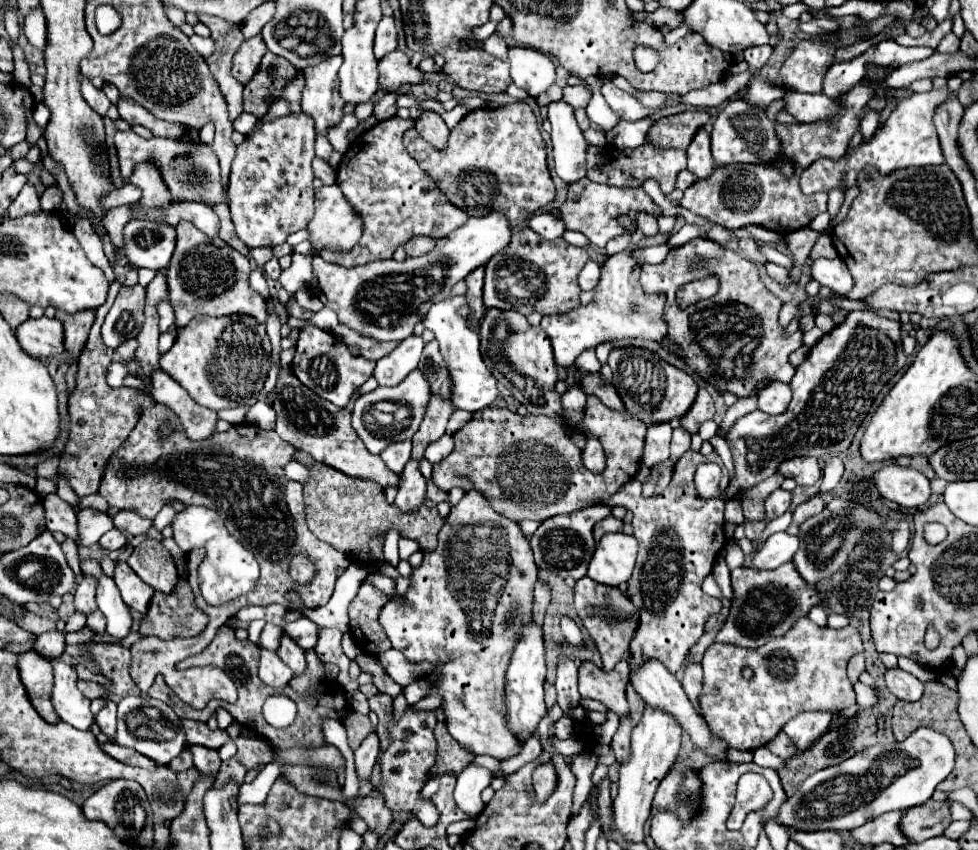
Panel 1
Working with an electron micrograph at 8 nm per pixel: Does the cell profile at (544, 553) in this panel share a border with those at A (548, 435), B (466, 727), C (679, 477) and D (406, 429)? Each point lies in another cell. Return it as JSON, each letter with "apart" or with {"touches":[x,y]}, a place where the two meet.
{"A":{"touches":[570,512]},"B":{"touches":[533,554]},"C":{"touches":[606,504]},"D":"apart"}

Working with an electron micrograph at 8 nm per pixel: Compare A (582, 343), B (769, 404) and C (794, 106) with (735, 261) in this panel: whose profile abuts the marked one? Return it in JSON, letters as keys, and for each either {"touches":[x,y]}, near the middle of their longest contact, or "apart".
{"A":{"touches":[664,318]},"B":{"touches":[776,380]},"C":"apart"}

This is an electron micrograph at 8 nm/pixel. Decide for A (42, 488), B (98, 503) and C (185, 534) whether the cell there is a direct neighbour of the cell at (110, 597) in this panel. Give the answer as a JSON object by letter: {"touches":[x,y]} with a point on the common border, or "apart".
{"A":"apart","B":"apart","C":"apart"}

